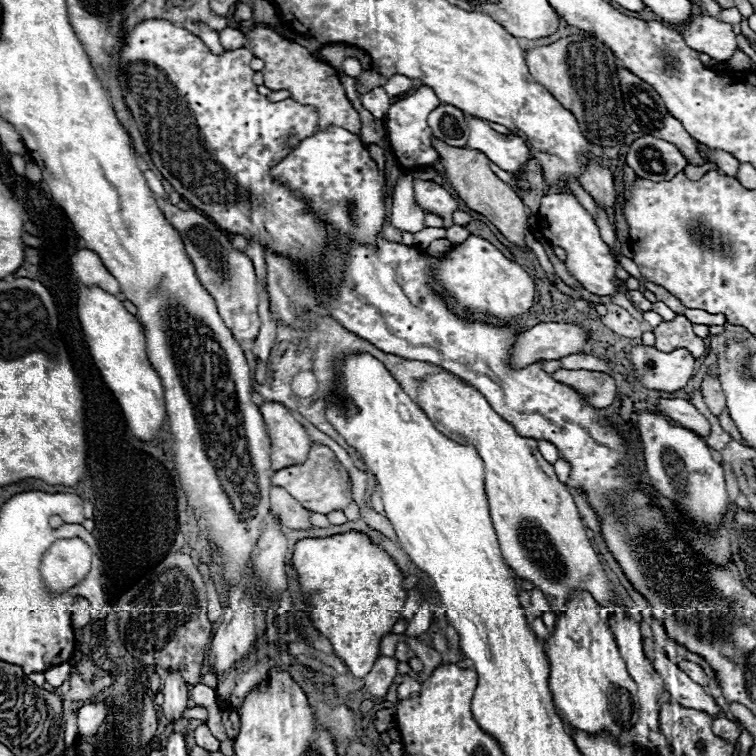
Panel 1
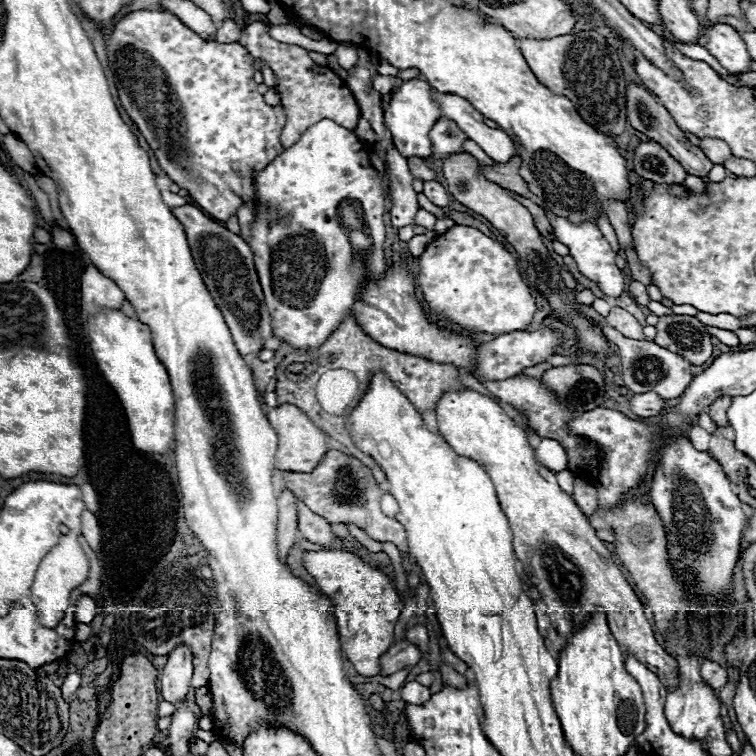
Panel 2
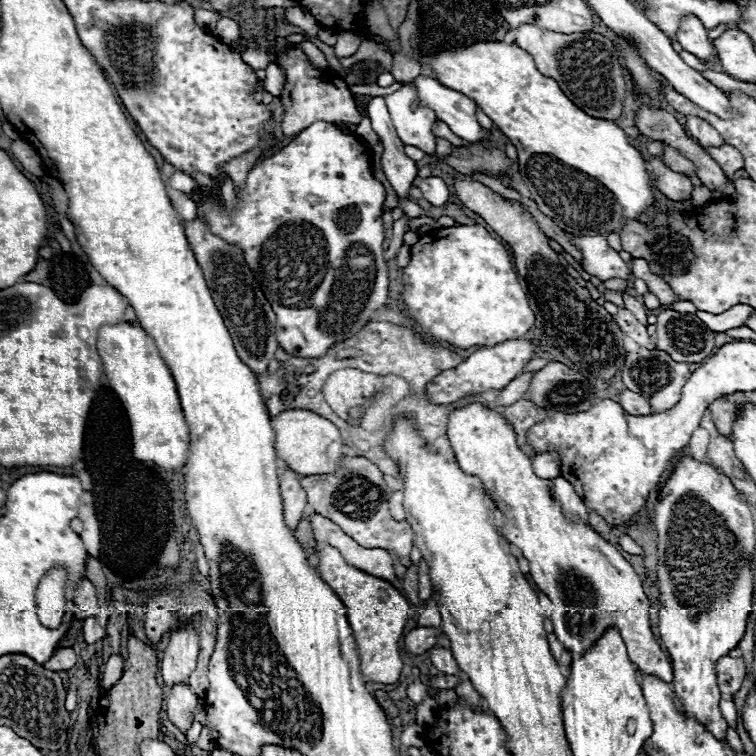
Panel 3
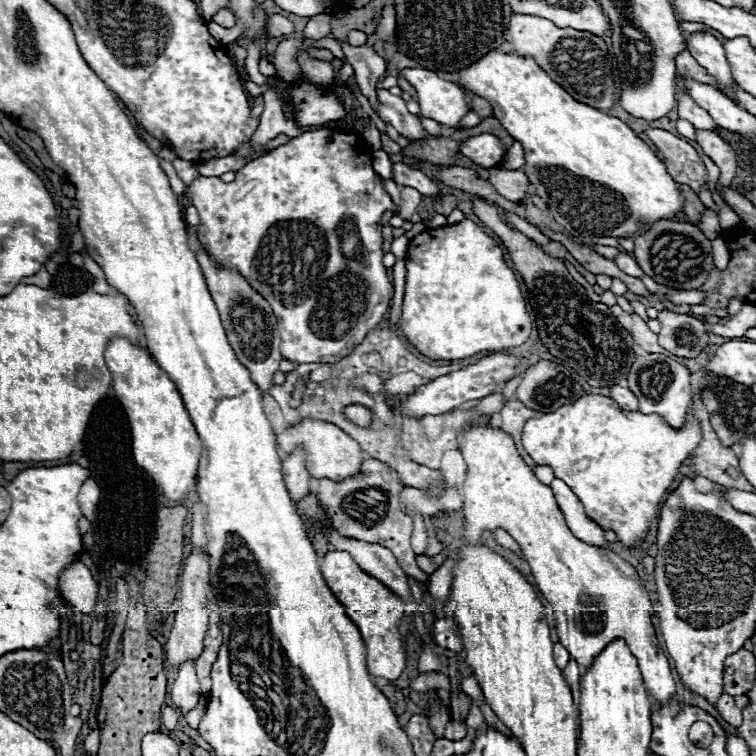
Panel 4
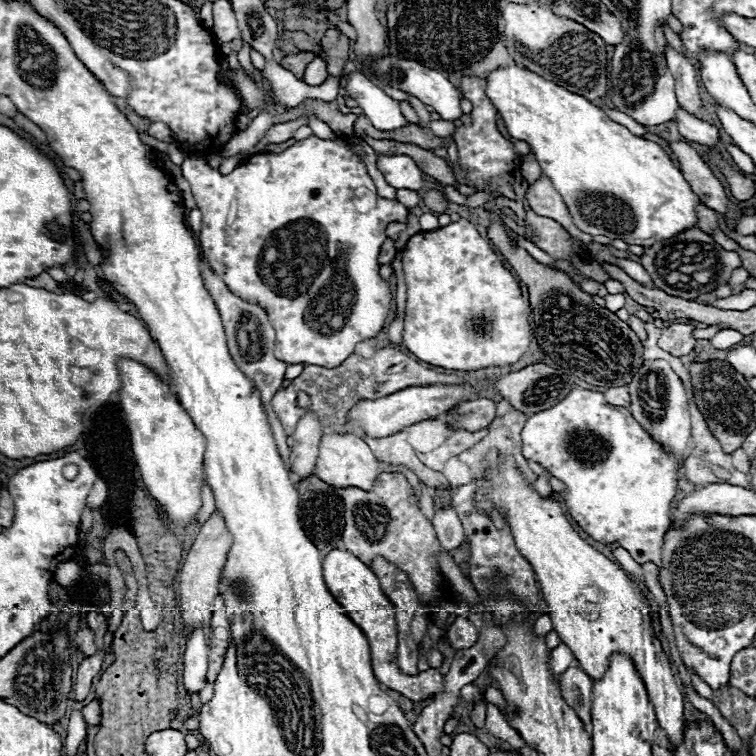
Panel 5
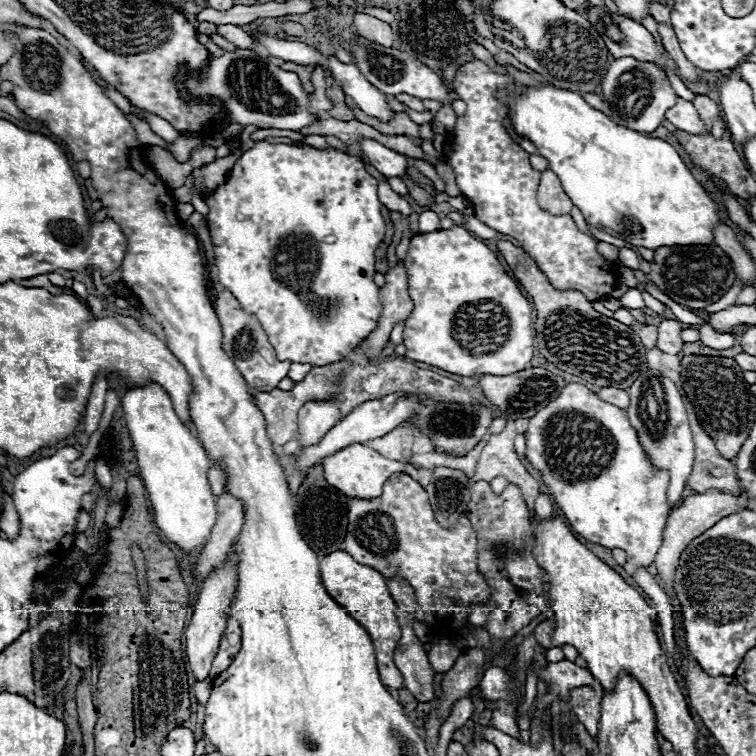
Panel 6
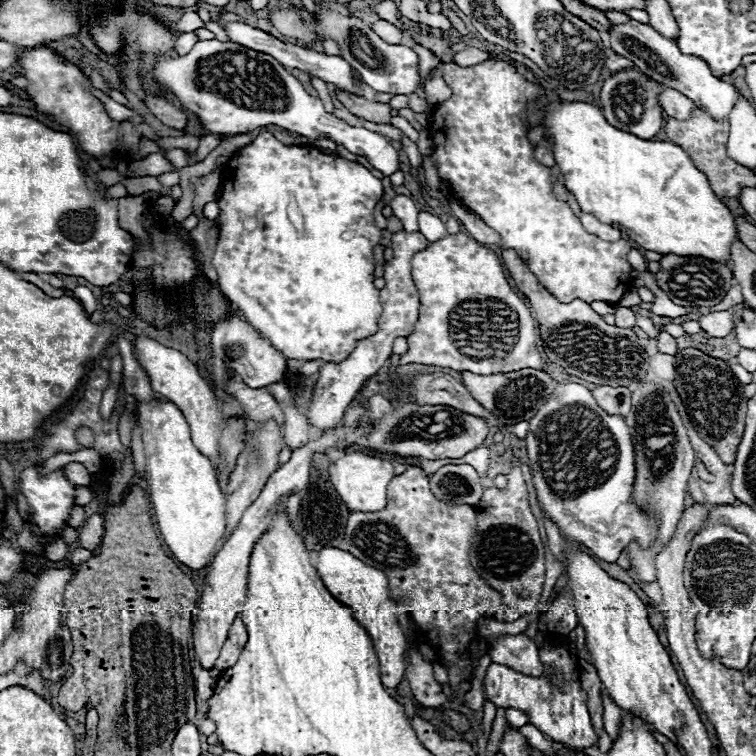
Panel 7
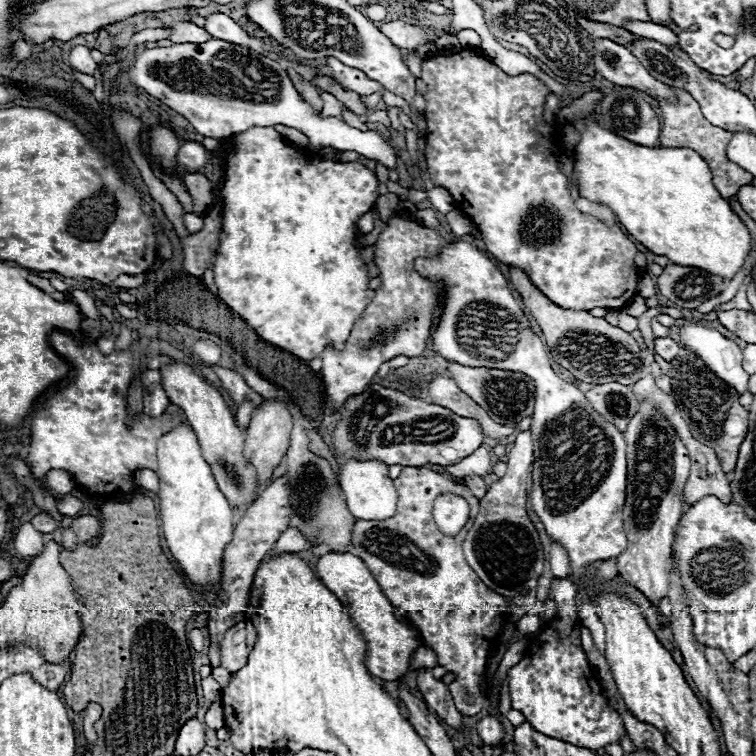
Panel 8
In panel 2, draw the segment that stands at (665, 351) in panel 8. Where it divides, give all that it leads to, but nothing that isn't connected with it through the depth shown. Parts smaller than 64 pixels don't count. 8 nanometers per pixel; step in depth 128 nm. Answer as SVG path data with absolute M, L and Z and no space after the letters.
M660 316L656 330L654 342L658 346L684 356L694 366L704 364L712 356L712 336L696 316Z

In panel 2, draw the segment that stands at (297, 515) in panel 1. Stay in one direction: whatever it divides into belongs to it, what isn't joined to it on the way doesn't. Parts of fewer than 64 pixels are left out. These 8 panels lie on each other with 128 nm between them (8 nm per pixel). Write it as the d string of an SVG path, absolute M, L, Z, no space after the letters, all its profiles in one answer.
M298 502L298 530L306 540L324 548L334 548L334 544L338 542L338 536L332 532L330 524L302 502Z

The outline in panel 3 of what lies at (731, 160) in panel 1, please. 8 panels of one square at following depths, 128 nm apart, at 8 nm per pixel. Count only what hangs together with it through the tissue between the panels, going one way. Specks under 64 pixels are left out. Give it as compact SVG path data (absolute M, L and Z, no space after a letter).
M692 114L686 116L686 128L690 136L698 140L700 146L722 146L724 144L720 134L716 134L716 130L704 118L698 118Z

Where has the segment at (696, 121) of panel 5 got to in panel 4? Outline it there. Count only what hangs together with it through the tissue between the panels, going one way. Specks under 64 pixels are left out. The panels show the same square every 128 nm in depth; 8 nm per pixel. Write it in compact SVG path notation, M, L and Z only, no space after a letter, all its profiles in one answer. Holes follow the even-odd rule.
M696 130L696 142L700 144L700 148L704 150L704 154L708 154L714 164L720 168L720 188L730 186L736 168L738 168L738 156L732 150L730 144L726 144L714 130ZM723 231L716 239L712 241L712 256L715 266L723 270L729 262L729 250L726 242L728 241L728 233Z

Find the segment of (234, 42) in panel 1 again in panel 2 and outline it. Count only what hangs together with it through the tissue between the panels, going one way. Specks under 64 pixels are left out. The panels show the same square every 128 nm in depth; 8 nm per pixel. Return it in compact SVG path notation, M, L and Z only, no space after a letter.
M224 20L224 24L216 32L216 42L224 42L224 44L238 42L240 34L242 34L242 30L234 20Z

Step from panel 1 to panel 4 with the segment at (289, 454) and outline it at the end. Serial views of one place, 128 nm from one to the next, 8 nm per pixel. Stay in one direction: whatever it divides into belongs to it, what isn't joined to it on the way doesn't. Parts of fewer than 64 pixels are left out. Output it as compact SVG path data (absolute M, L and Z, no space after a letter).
M302 420L300 424L282 432L278 436L278 444L286 454L290 454L296 446L302 444L308 452L308 456L306 456L308 472L314 478L328 478L334 482L342 482L346 478L356 476L362 468L362 462L364 462L364 450L360 448L360 444L356 440L352 440L338 426L334 426L330 422L322 422L322 420Z

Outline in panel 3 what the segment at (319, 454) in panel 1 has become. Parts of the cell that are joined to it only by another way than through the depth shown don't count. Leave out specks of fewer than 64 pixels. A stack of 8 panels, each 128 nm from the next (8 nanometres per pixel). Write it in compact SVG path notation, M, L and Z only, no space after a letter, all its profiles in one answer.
M344 456L342 466L334 474L302 476L300 484L304 486L308 504L316 514L330 518L348 536L356 538L360 546L380 546L384 550L392 550L406 568L410 566L410 548L414 542L414 532L408 522L398 522L390 516L388 496L392 492L388 490L384 474L378 470L376 464L362 456Z

